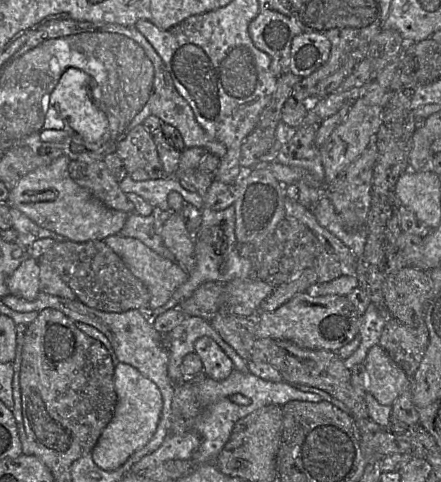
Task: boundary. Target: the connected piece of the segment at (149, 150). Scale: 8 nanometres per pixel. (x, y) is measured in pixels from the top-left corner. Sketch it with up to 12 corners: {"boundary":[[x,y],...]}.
{"boundary":[[141,124],[115,151],[134,181],[166,177],[157,147]]}

